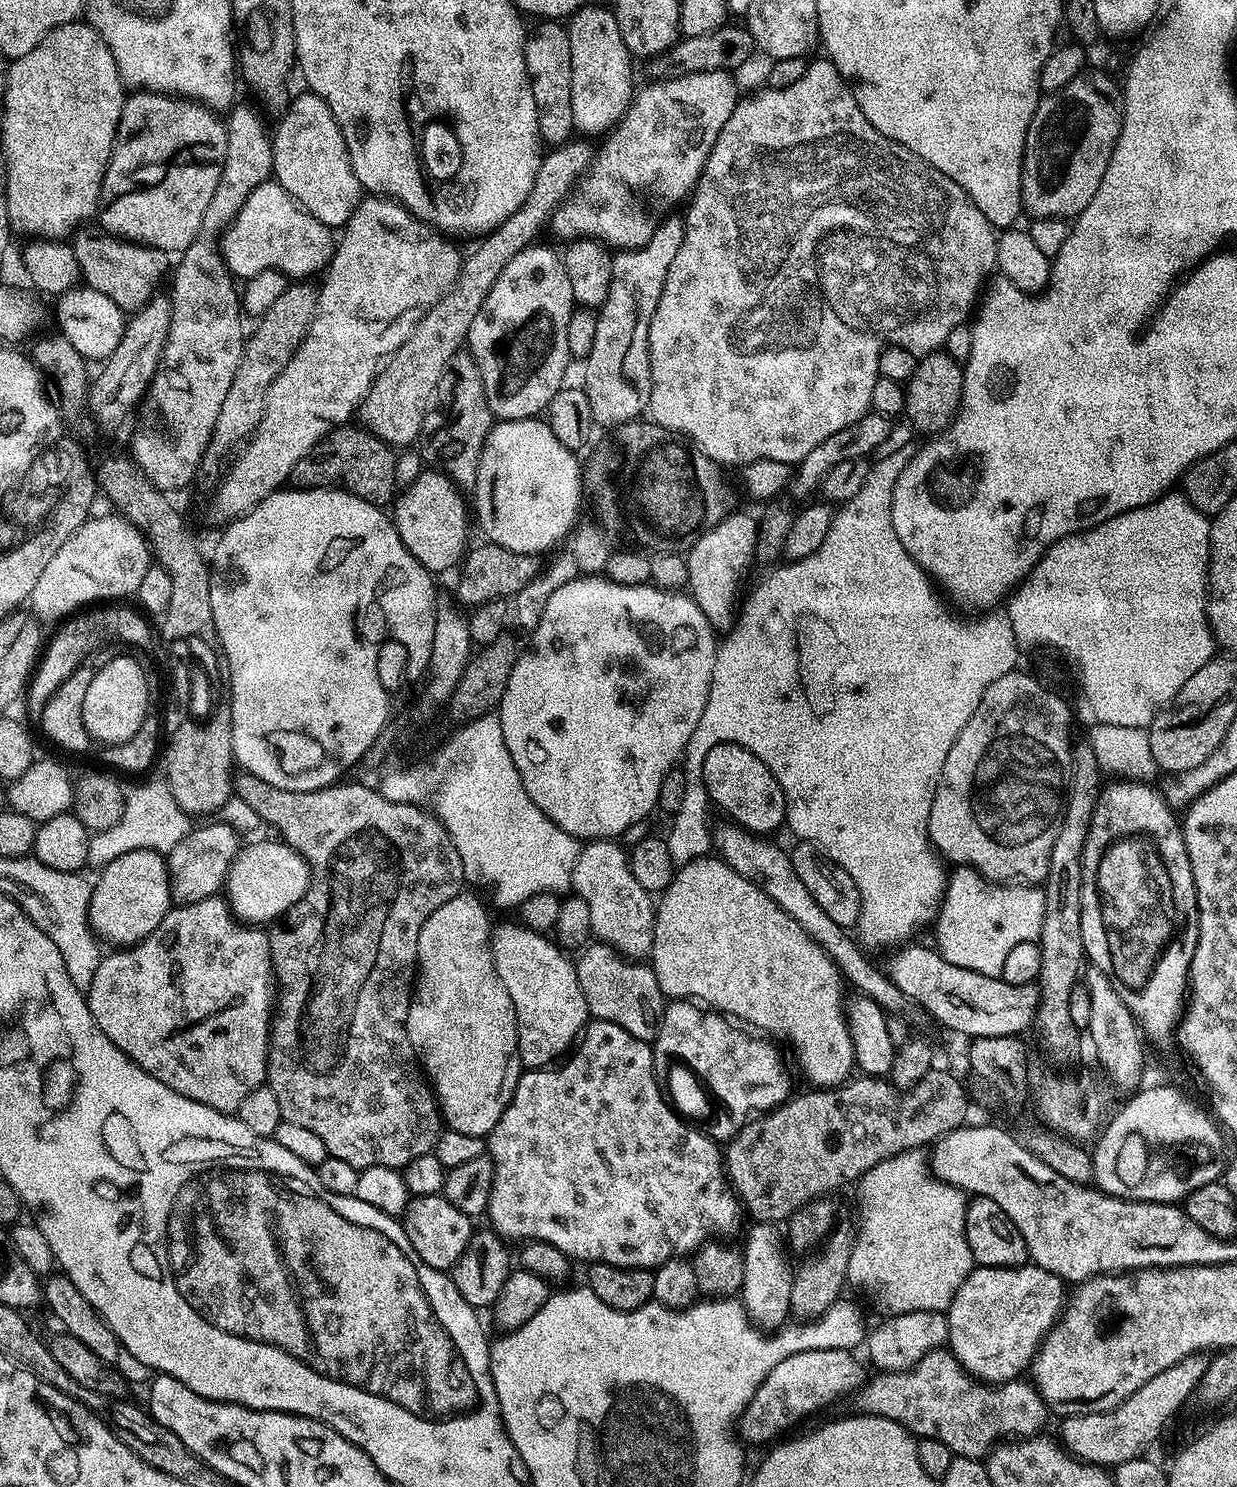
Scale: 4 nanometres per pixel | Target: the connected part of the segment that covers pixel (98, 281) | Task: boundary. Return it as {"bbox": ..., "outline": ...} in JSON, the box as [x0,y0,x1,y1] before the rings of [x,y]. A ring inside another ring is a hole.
{"bbox":[70,226,169,314],"outline":[[[81,226],[76,229],[70,243],[74,258],[78,258],[80,280],[117,304],[125,314],[137,312],[157,295],[160,279],[169,271],[169,253],[149,248],[147,244],[136,244],[132,240],[122,240],[104,231],[99,226]]]}

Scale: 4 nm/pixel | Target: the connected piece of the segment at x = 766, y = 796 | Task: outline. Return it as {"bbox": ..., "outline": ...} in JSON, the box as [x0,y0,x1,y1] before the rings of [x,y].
{"bbox":[702,744,786,834],"outline":[[[719,744],[706,754],[706,762],[702,762],[702,778],[707,799],[716,808],[721,808],[729,816],[731,823],[745,832],[751,834],[766,834],[776,827],[783,825],[786,820],[786,800],[782,786],[778,786],[778,778],[770,770],[766,770],[766,762],[754,758],[750,750],[746,750],[737,744]]]}

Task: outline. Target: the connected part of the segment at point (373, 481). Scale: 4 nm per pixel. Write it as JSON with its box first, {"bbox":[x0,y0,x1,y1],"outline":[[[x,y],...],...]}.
{"bbox":[290,426,398,506],"outline":[[[341,426],[323,436],[294,466],[290,477],[296,488],[340,488],[377,506],[393,503],[398,489],[395,482],[397,453],[393,445],[363,426]]]}

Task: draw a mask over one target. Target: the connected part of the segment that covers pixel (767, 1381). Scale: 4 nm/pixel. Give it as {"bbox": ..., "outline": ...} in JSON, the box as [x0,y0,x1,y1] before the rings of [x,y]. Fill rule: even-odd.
{"bbox":[739,1350,862,1445],"outline":[[[810,1350],[778,1362],[778,1366],[766,1374],[762,1386],[758,1386],[754,1398],[750,1398],[746,1410],[740,1415],[739,1439],[745,1445],[771,1445],[775,1436],[794,1427],[803,1416],[834,1403],[836,1399],[847,1397],[862,1383],[860,1368],[852,1355],[849,1350]]]}

